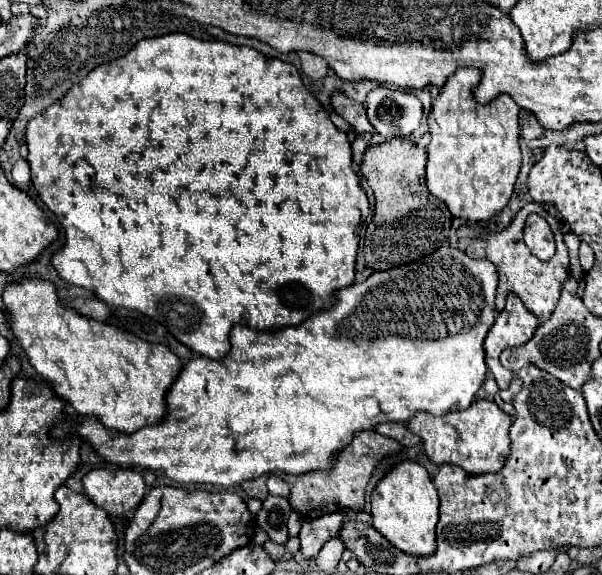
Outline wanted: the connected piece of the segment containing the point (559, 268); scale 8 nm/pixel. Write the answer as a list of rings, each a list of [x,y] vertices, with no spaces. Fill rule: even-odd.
[[[530,202],[530,204],[524,204],[518,214],[514,216],[514,220],[510,222],[508,228],[504,228],[502,232],[498,234],[492,234],[492,236],[486,236],[486,238],[478,238],[478,240],[472,240],[470,246],[466,248],[466,254],[470,258],[486,258],[490,262],[496,264],[498,268],[498,292],[496,292],[496,310],[504,310],[504,300],[506,300],[506,294],[508,292],[514,292],[520,296],[520,300],[524,302],[524,306],[528,308],[528,312],[532,312],[538,322],[544,322],[550,318],[550,314],[554,312],[556,308],[556,302],[558,302],[558,296],[560,296],[560,286],[562,282],[566,280],[566,276],[570,274],[570,262],[568,262],[568,254],[566,254],[566,244],[562,242],[562,230],[558,226],[558,222],[554,220],[554,216],[542,208],[540,204],[536,202]],[[528,214],[540,214],[546,218],[546,222],[550,224],[552,232],[554,232],[554,238],[556,238],[556,254],[552,256],[552,260],[548,262],[542,262],[538,260],[530,250],[528,246],[524,244],[522,240],[522,228],[524,228],[524,222],[528,218]],[[566,266],[568,266],[568,272],[566,272]]]

